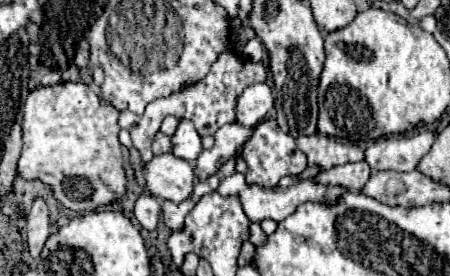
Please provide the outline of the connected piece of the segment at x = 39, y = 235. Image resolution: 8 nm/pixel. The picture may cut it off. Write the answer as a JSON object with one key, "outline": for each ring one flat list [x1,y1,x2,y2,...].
{"outline":[[34,198,34,204,28,216,28,246,30,246,30,256,34,260,40,260,40,250,44,248,48,236,50,236,48,206,42,198]]}

